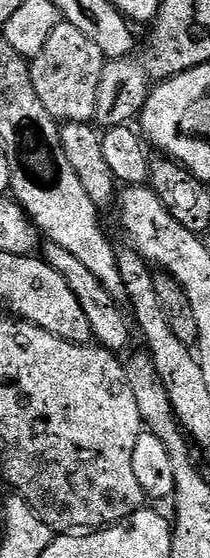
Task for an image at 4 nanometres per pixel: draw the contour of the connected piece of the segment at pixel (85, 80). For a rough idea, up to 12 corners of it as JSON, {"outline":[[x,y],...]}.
{"outline":[[60,22],[29,61],[52,119],[96,117],[106,55]]}

